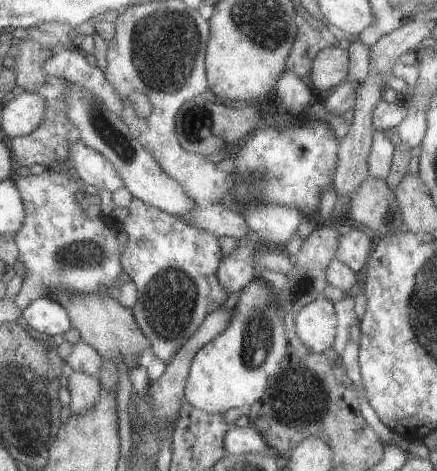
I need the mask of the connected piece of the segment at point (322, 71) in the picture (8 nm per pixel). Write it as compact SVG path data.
M336 44L317 54L306 81L311 82L312 89L321 91L337 87L346 80L349 66L348 50Z

